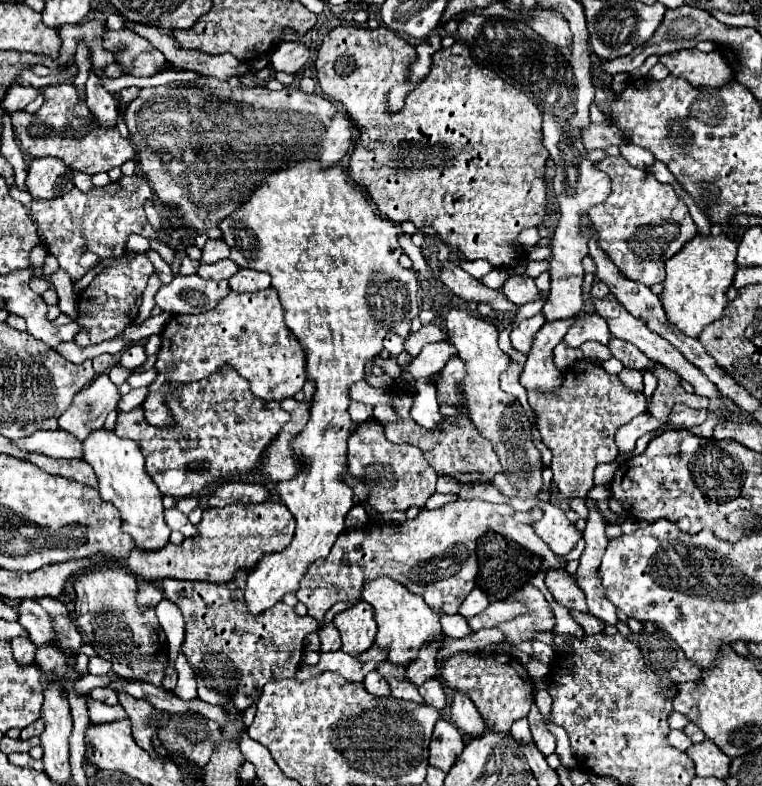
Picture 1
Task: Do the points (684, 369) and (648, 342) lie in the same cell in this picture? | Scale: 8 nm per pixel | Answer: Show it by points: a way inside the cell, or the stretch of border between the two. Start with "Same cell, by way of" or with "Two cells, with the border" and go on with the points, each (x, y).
Same cell, by way of (664, 358)

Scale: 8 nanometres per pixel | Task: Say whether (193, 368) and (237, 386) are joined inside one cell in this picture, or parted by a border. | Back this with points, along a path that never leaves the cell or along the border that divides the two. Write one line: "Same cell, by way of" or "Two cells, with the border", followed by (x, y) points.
Two cells, with the border (176, 420), (173, 414), (170, 414), (169, 406), (165, 401), (166, 396), (170, 392), (175, 391), (178, 386), (208, 377), (220, 366), (233, 364)

